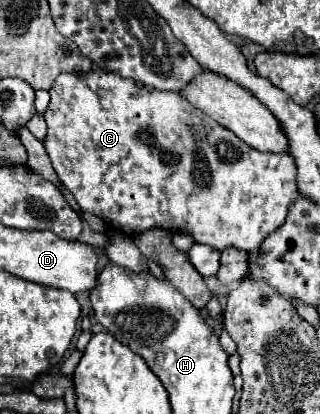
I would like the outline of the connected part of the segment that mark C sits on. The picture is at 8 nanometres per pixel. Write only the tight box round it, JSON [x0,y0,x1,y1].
[44,69,298,257]

